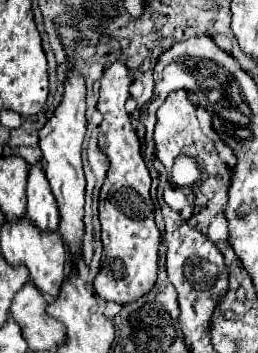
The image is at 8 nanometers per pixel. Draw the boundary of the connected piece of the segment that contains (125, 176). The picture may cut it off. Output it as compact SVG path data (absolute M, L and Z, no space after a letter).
M115 61L103 71L99 89L97 109L103 115L101 135L103 153L109 159L109 171L99 193L99 219L101 219L101 241L103 257L101 271L97 273L93 285L99 297L115 303L133 303L143 297L155 285L159 273L159 229L155 225L155 207L149 197L151 177L141 157L141 143L135 129L131 127L129 113L125 111L125 101L129 99L129 69L127 65Z

